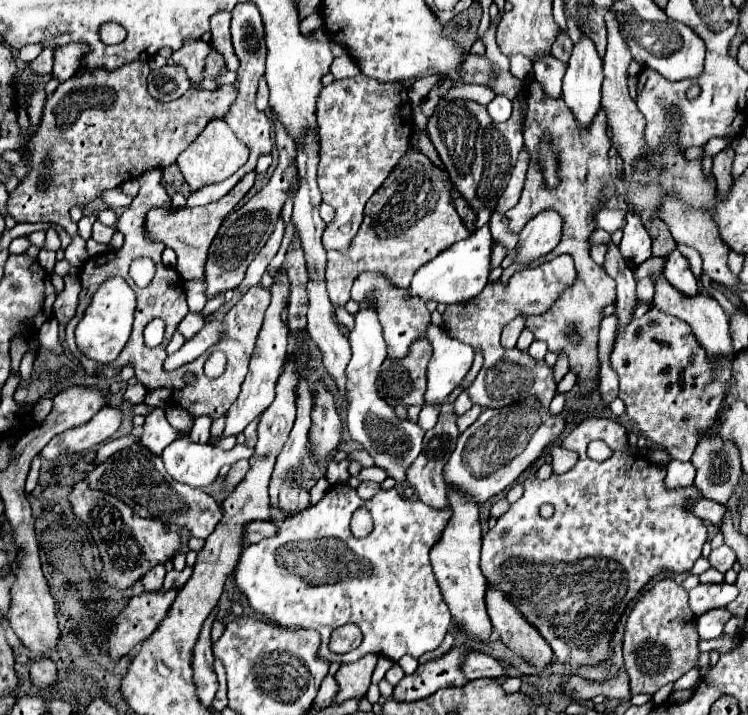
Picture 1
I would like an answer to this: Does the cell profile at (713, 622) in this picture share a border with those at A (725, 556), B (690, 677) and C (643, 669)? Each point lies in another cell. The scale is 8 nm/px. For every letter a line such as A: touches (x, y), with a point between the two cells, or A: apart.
A: apart
B: apart
C: touches (696, 627)

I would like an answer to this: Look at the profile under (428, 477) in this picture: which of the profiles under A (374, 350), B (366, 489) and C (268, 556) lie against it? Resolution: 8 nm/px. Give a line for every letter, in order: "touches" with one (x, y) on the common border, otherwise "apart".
A: touches (409, 467)
B: apart
C: touches (428, 505)

